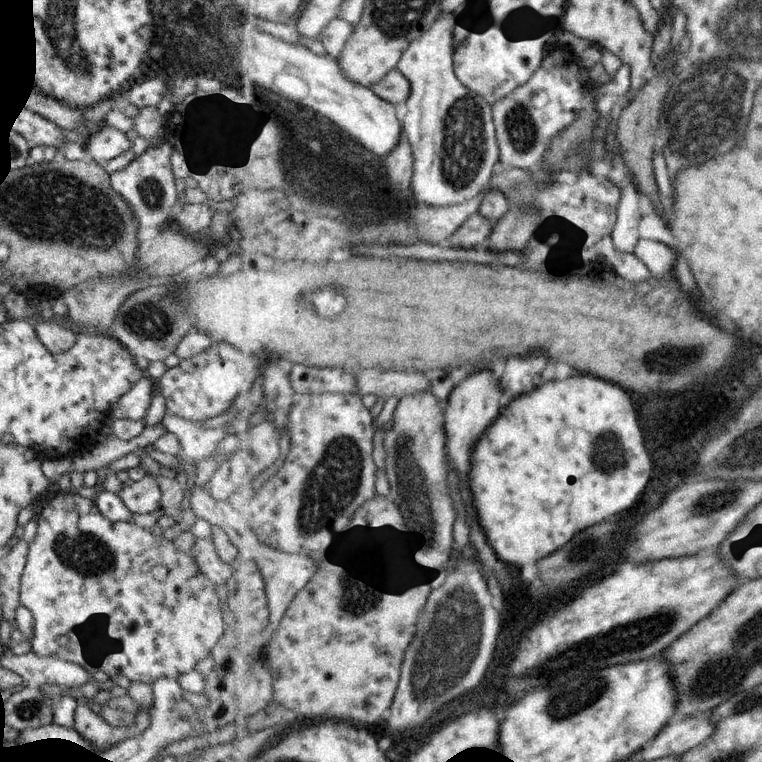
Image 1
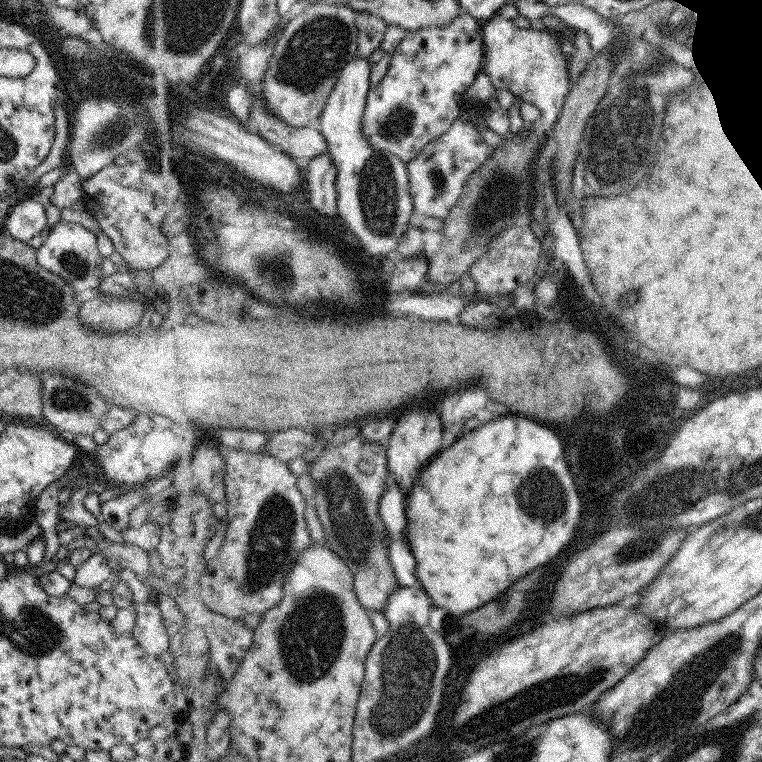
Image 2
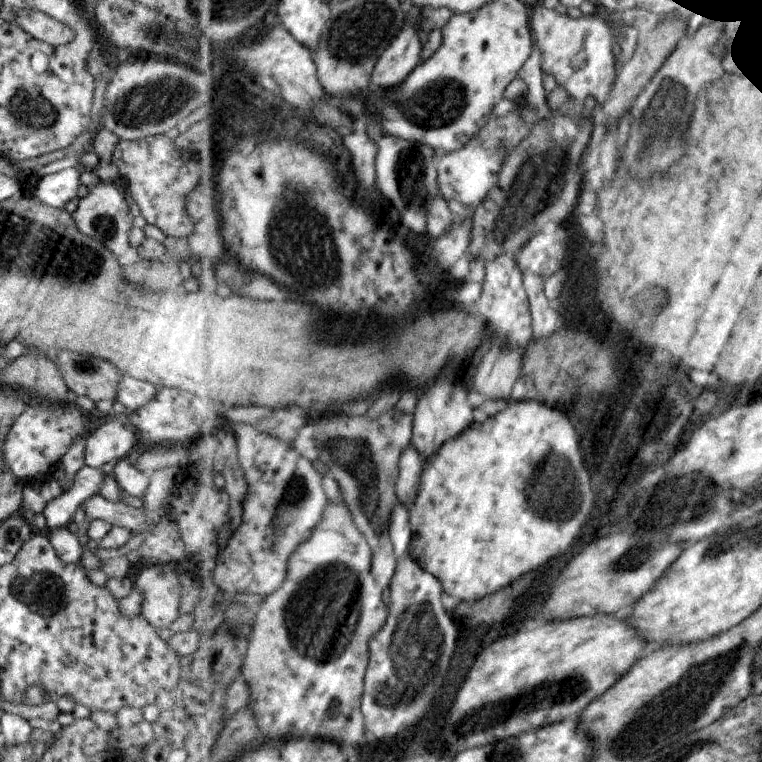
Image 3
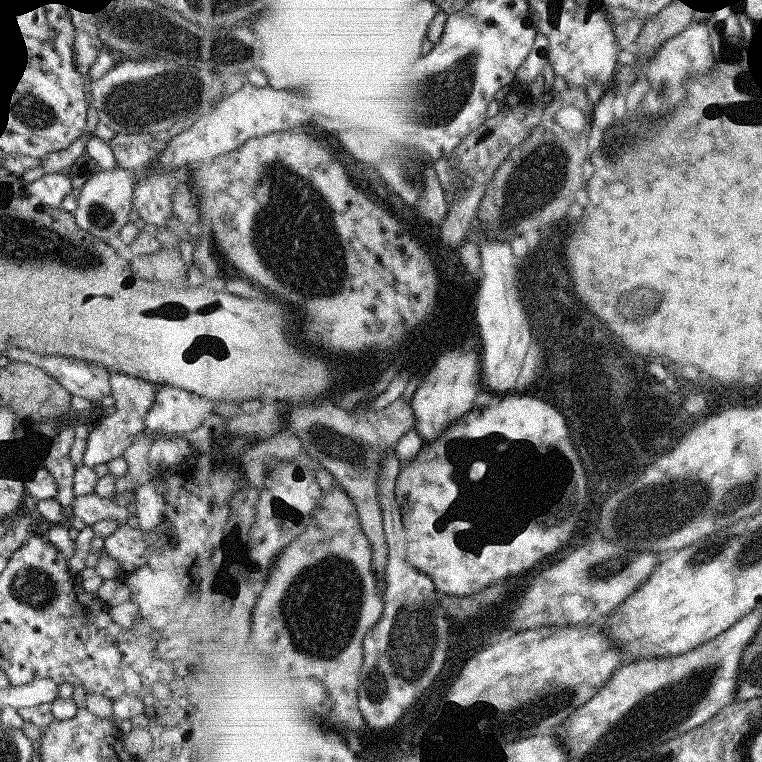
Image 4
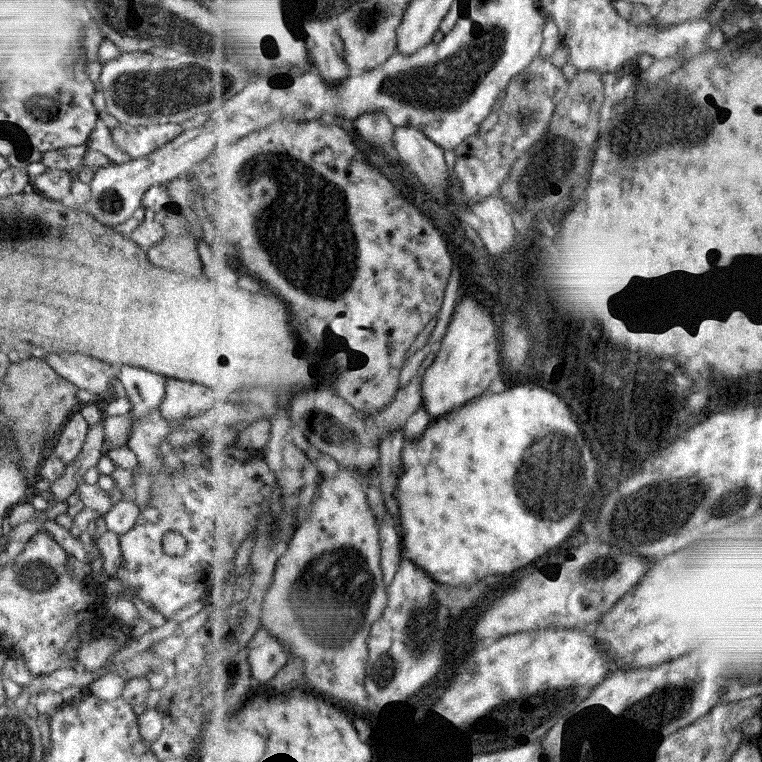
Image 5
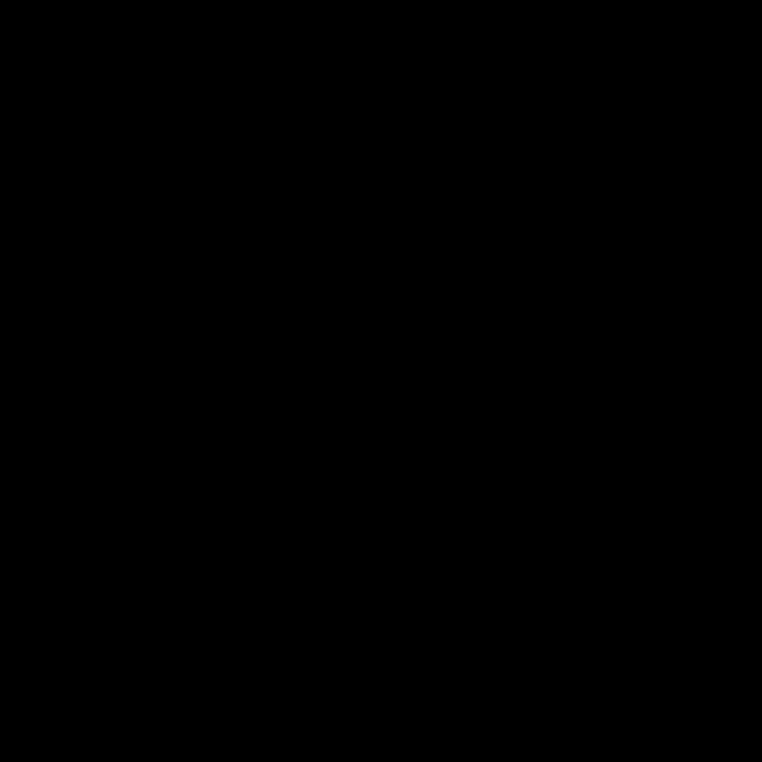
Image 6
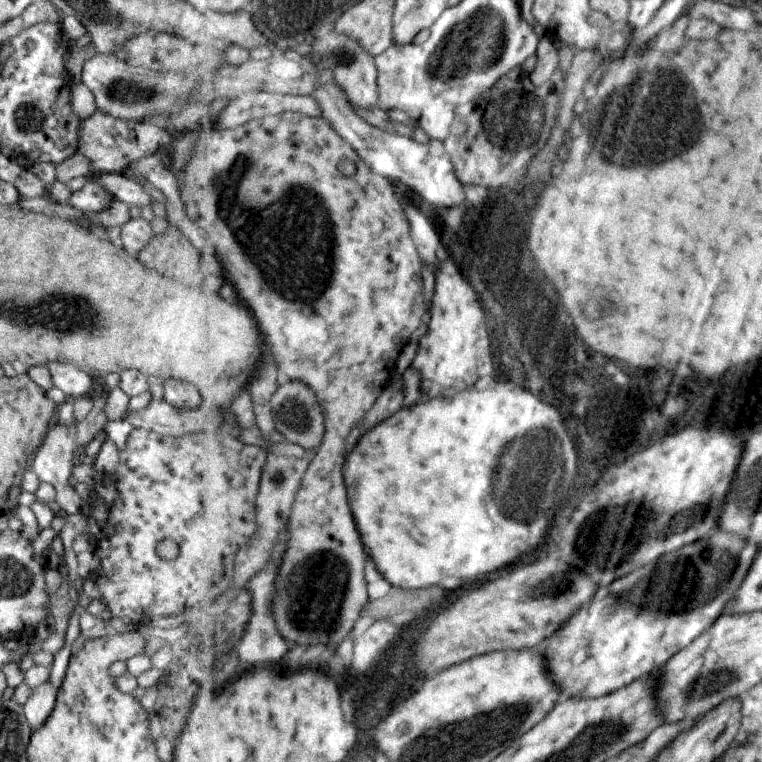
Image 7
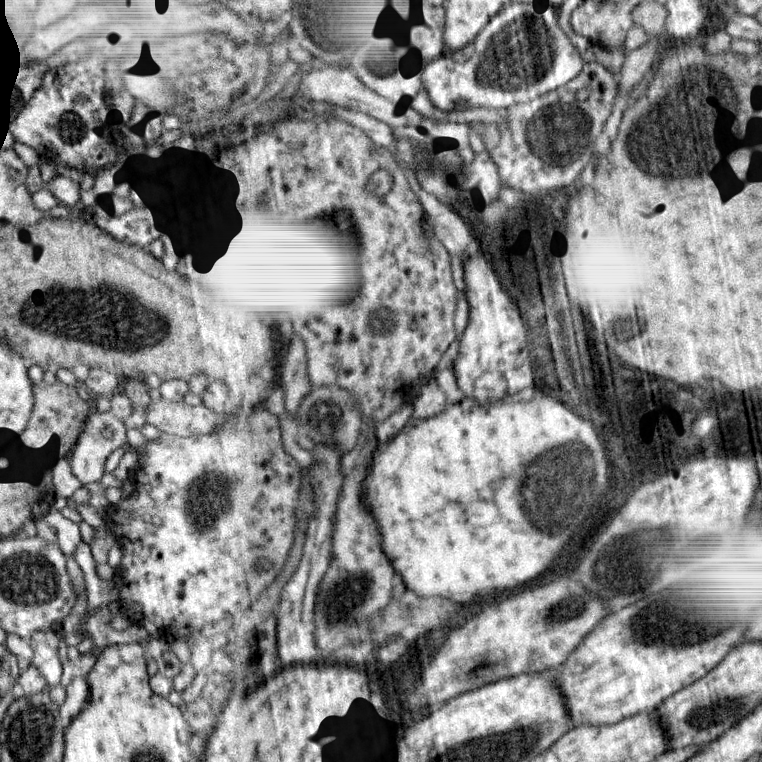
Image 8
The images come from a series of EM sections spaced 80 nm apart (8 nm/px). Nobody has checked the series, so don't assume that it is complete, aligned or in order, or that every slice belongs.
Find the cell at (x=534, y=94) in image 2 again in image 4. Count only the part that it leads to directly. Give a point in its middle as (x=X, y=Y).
(x=583, y=46)

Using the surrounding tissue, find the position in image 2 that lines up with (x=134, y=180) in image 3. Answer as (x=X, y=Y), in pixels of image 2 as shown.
(x=96, y=210)

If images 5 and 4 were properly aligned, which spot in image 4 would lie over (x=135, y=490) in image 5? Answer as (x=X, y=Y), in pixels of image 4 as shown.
(x=124, y=496)

